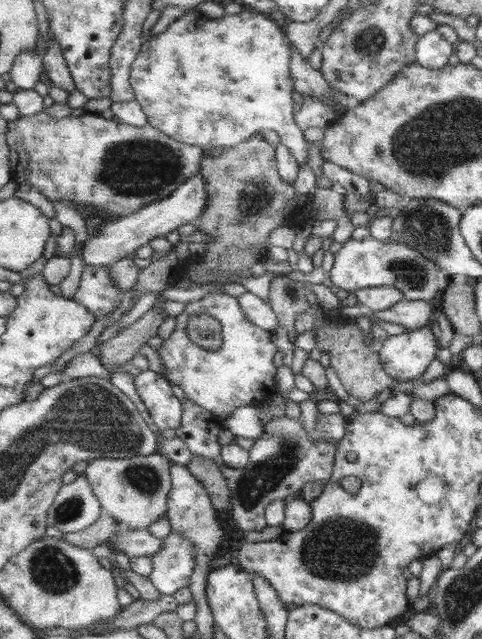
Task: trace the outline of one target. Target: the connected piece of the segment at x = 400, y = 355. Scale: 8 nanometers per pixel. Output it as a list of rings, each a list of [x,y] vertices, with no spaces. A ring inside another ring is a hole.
[[[426,325],[387,336],[378,352],[378,363],[394,381],[412,381],[422,376],[436,351],[434,336]]]

